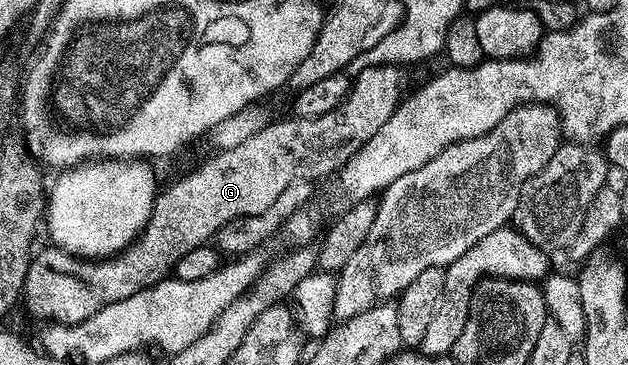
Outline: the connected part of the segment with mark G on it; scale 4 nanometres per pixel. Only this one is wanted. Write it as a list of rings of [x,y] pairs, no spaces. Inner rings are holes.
[[[381,65],[379,67],[361,69],[359,72],[354,73],[351,92],[347,95],[347,99],[341,102],[341,106],[337,106],[337,110],[329,110],[329,114],[321,114],[321,118],[313,118],[312,120],[290,118],[291,120],[279,120],[276,124],[264,123],[262,127],[260,127],[259,132],[253,134],[253,138],[248,138],[246,142],[241,142],[241,146],[233,146],[233,150],[225,150],[224,152],[216,152],[208,155],[208,160],[205,161],[200,168],[193,169],[188,176],[181,177],[176,184],[169,185],[164,192],[162,189],[162,191],[156,195],[155,205],[151,207],[151,216],[148,218],[147,224],[143,227],[143,231],[140,232],[139,237],[137,237],[129,247],[122,248],[116,256],[92,262],[78,256],[71,256],[68,252],[62,252],[60,248],[54,246],[47,246],[47,249],[45,249],[44,252],[38,253],[38,251],[36,251],[34,255],[30,257],[30,264],[27,273],[24,276],[21,291],[21,304],[24,304],[24,306],[27,307],[29,315],[36,316],[37,319],[43,320],[42,322],[50,322],[53,324],[80,324],[85,318],[97,314],[97,310],[101,310],[105,306],[113,306],[113,302],[121,302],[121,298],[130,298],[132,294],[137,294],[149,286],[160,284],[160,282],[168,279],[168,277],[174,273],[175,263],[179,259],[184,258],[185,254],[189,253],[191,250],[206,245],[208,241],[217,234],[217,230],[221,230],[221,226],[225,226],[225,222],[233,222],[234,220],[240,220],[246,216],[261,214],[261,210],[265,210],[266,207],[270,206],[271,203],[288,188],[288,186],[293,186],[297,182],[305,182],[306,180],[318,182],[322,176],[327,176],[330,172],[331,175],[338,173],[339,169],[342,168],[343,163],[353,154],[357,154],[357,150],[361,150],[361,146],[365,146],[365,142],[369,142],[369,138],[373,138],[373,134],[377,134],[377,130],[381,130],[381,126],[385,126],[385,122],[389,122],[389,118],[395,113],[396,108],[399,107],[401,97],[404,95],[403,76],[399,72],[402,71],[393,65]]]

